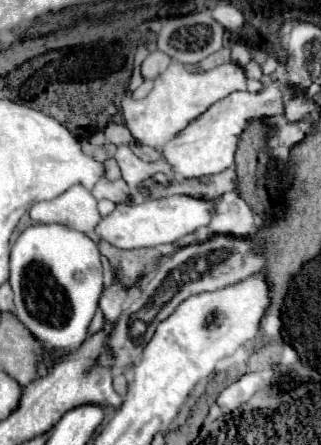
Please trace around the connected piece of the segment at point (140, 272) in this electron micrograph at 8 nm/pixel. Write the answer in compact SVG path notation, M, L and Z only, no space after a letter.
M98 241L98 247L100 247L100 253L108 257L114 269L114 279L120 281L126 289L138 285L138 279L142 279L144 275L156 271L160 259L164 257L158 249L124 251L106 241Z

